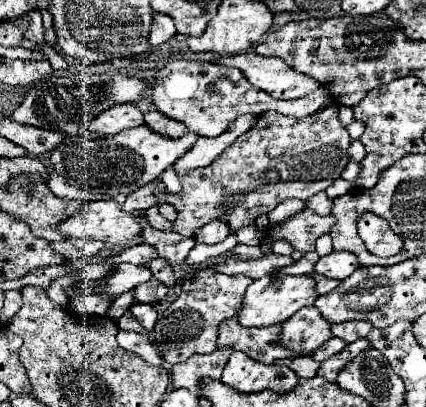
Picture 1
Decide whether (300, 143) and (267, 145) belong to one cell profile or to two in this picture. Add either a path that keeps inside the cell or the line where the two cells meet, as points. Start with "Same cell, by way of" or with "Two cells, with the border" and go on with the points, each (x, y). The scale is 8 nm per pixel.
Same cell, by way of (284, 143)

